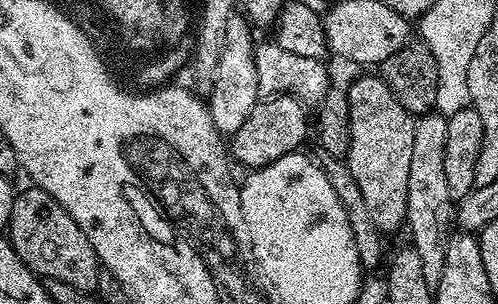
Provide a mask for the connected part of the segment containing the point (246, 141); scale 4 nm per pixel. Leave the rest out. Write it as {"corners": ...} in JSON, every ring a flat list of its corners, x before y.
{"corners":[[274,94,270,98,259,101,245,118,241,129,237,129,229,139,229,155,236,164,254,169,264,167,286,155,294,155,299,147,309,139,308,108,302,100,292,94]]}

